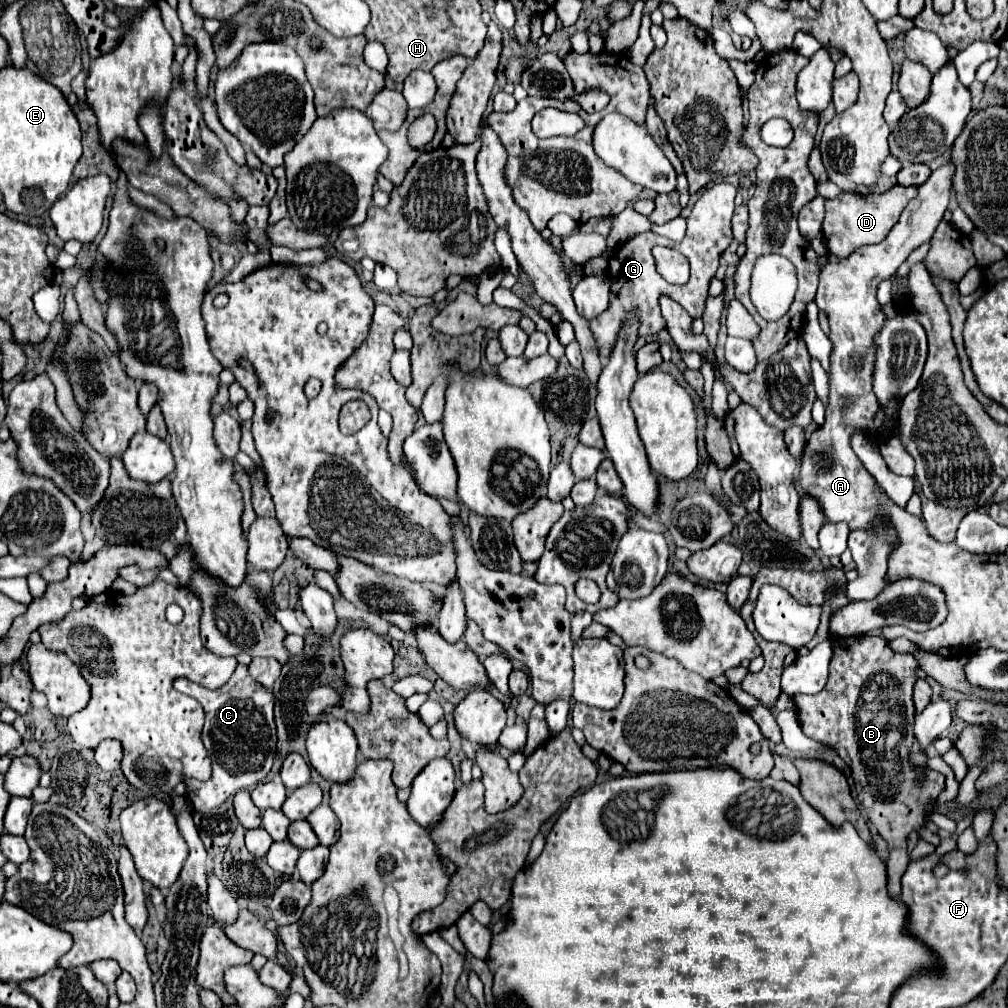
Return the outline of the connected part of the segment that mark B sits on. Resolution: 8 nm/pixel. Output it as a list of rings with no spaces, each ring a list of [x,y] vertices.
[[[858,635],[858,637],[832,637],[832,661],[826,687],[816,695],[794,695],[792,701],[798,709],[800,725],[804,735],[818,743],[826,743],[838,751],[838,755],[848,763],[854,777],[854,787],[860,799],[862,809],[880,835],[888,841],[888,893],[892,897],[900,895],[900,879],[908,867],[906,837],[910,831],[918,829],[922,823],[922,813],[928,805],[934,805],[934,799],[944,789],[944,775],[924,767],[924,777],[918,779],[918,767],[910,763],[910,747],[916,741],[914,737],[914,701],[912,689],[916,683],[916,659],[910,653],[892,651],[884,637],[876,635]]]

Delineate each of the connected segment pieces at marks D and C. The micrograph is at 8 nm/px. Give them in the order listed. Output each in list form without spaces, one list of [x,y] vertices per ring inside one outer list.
[[[896,185],[886,193],[870,193],[870,195],[842,193],[834,199],[826,199],[826,217],[822,221],[822,235],[826,237],[828,251],[838,257],[848,257],[860,245],[880,243],[898,223],[900,213],[916,197],[916,193],[918,187]]]
[[[238,665],[232,677],[220,689],[206,689],[190,679],[176,679],[174,687],[194,697],[206,715],[202,743],[212,759],[212,777],[208,781],[184,779],[186,797],[194,811],[212,811],[240,789],[254,789],[272,769],[276,755],[276,725],[274,725],[274,695],[270,689],[256,683],[246,665]]]

